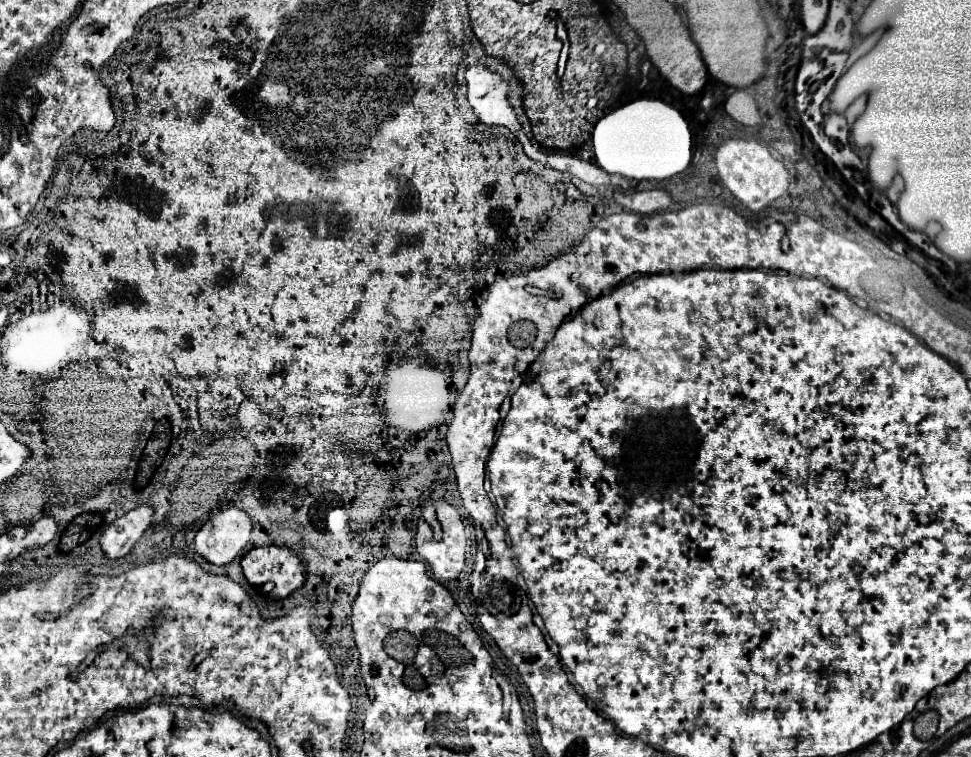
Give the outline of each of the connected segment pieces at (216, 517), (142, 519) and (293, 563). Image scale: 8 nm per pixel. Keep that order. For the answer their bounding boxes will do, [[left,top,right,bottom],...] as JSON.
[[194,507,252,565],[100,505,152,561],[242,547,304,599]]

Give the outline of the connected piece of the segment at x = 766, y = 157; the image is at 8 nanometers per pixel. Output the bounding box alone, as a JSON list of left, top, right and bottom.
[716,139,790,213]

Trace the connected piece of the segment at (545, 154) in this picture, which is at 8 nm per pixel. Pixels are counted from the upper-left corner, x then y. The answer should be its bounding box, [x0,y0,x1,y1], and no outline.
[464,65,554,165]

